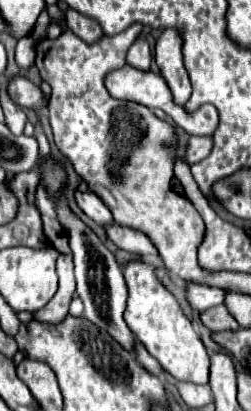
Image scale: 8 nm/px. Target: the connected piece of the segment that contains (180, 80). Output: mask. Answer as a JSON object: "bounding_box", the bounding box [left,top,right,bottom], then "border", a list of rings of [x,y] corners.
{"bounding_box":[155,29,191,105],"border":[[[165,29],[155,45],[155,61],[165,77],[175,103],[185,105],[191,97],[189,75],[183,63],[183,35],[179,29]]]}

